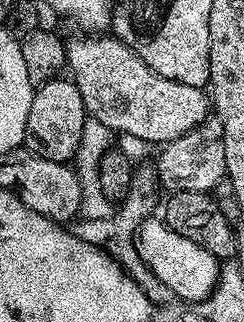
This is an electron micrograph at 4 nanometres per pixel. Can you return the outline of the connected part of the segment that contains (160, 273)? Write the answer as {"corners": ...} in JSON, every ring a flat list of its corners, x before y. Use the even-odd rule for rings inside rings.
{"corners":[[148,218,137,233,137,256,151,267,151,272,172,292,183,300,202,302,207,299,219,281,220,261,209,250,181,238,162,218]]}

